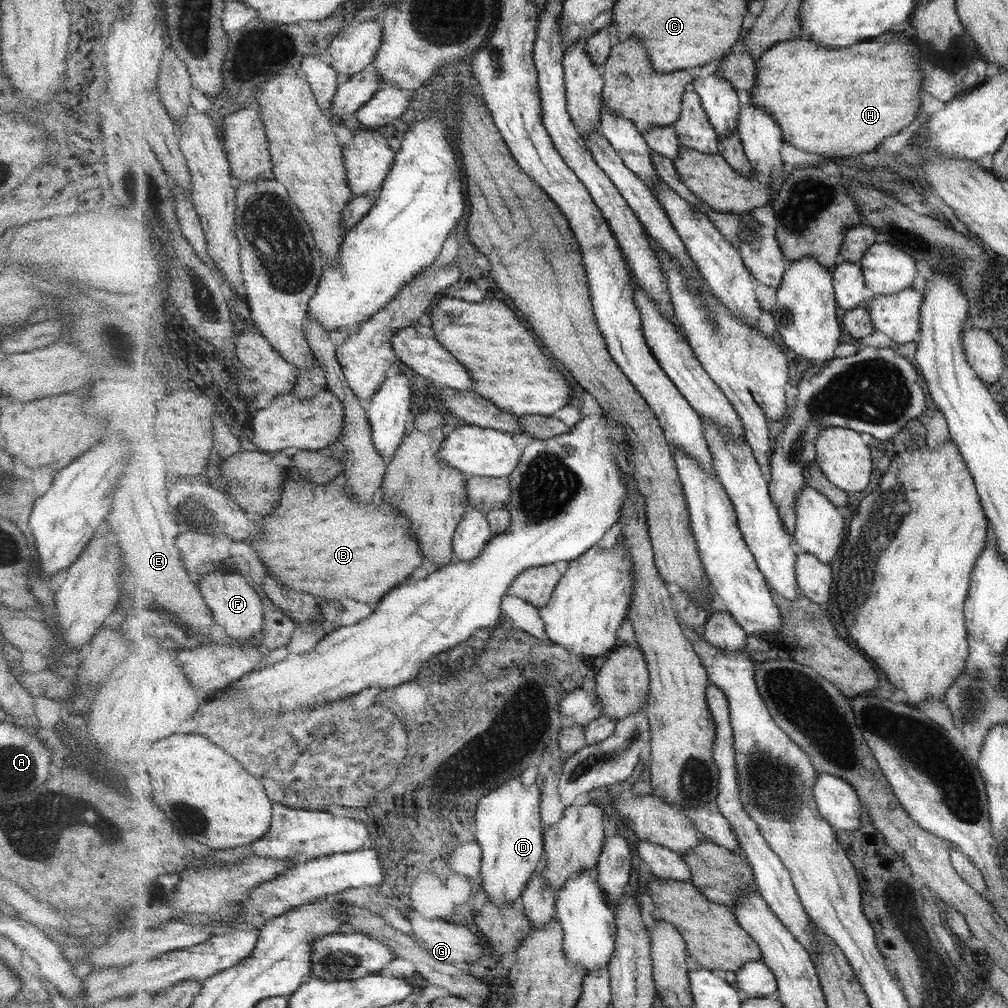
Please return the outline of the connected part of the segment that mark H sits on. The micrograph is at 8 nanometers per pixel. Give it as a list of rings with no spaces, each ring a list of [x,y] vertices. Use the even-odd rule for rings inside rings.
[[[887,31],[847,48],[825,48],[814,40],[802,37],[777,43],[758,60],[747,50],[730,53],[723,58],[716,73],[728,78],[738,91],[750,91],[753,102],[776,118],[785,142],[811,154],[825,154],[825,158],[847,159],[875,152],[887,136],[899,134],[916,119],[921,108],[919,88],[924,86],[920,60],[920,46],[912,31]]]

